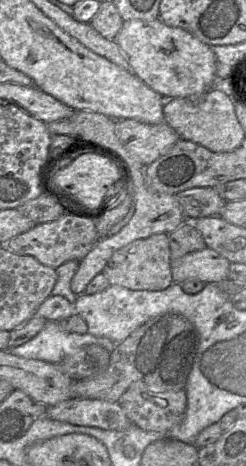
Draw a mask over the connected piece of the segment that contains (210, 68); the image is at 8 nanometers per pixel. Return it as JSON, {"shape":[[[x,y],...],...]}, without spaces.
{"shape":[[[160,18],[123,21],[115,42],[125,55],[130,70],[164,99],[198,99],[216,81],[216,57],[212,47],[188,31],[166,25]]]}

